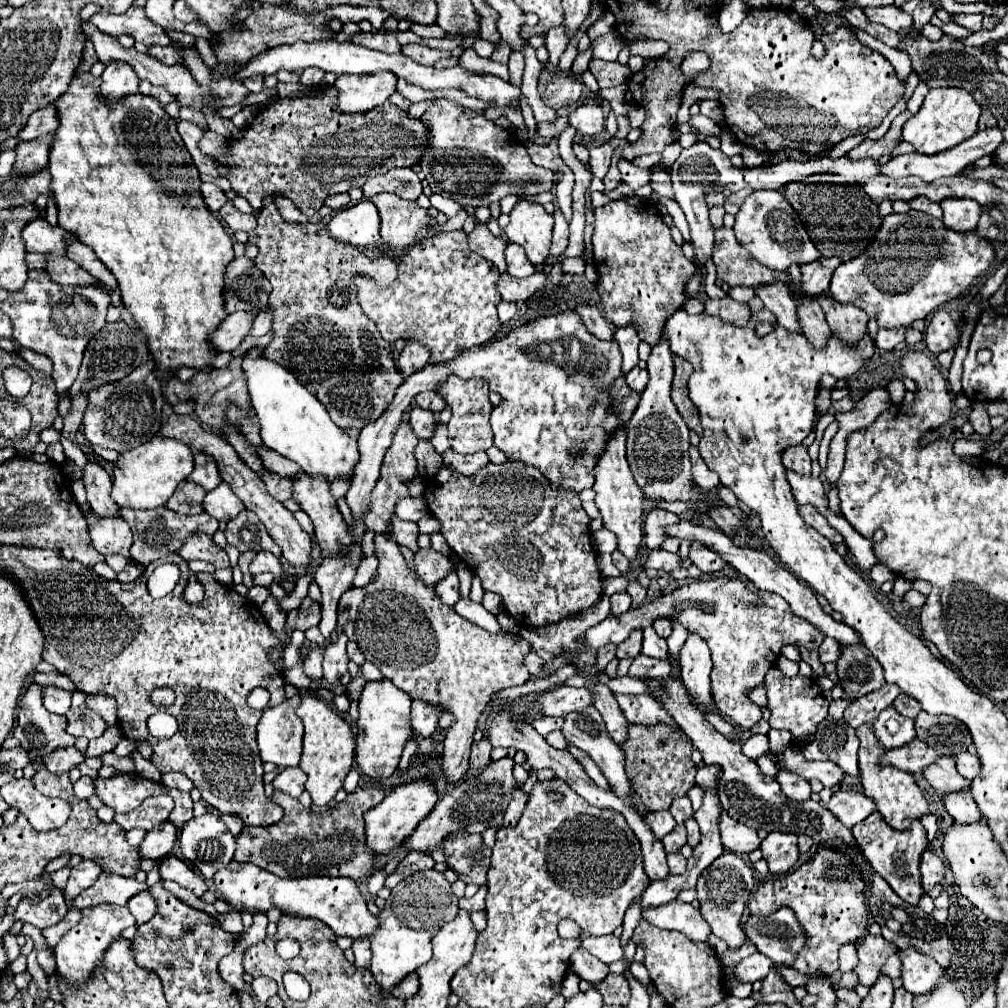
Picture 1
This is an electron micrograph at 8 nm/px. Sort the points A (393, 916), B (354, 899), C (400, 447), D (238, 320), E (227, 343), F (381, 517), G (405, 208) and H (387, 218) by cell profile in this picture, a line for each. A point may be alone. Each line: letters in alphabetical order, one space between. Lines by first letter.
A
B
C F
D E
G H

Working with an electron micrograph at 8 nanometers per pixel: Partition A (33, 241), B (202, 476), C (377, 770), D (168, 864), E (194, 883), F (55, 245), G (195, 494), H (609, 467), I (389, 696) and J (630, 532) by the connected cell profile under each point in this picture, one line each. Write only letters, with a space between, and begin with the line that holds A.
A F
B
C I
D E
G
H J

